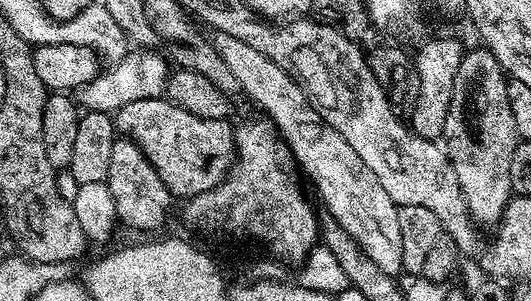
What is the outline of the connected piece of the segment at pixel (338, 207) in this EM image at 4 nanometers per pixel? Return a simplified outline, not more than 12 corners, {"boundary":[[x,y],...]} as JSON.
{"boundary":[[212,40],[329,216],[397,278],[398,205],[268,55]]}

